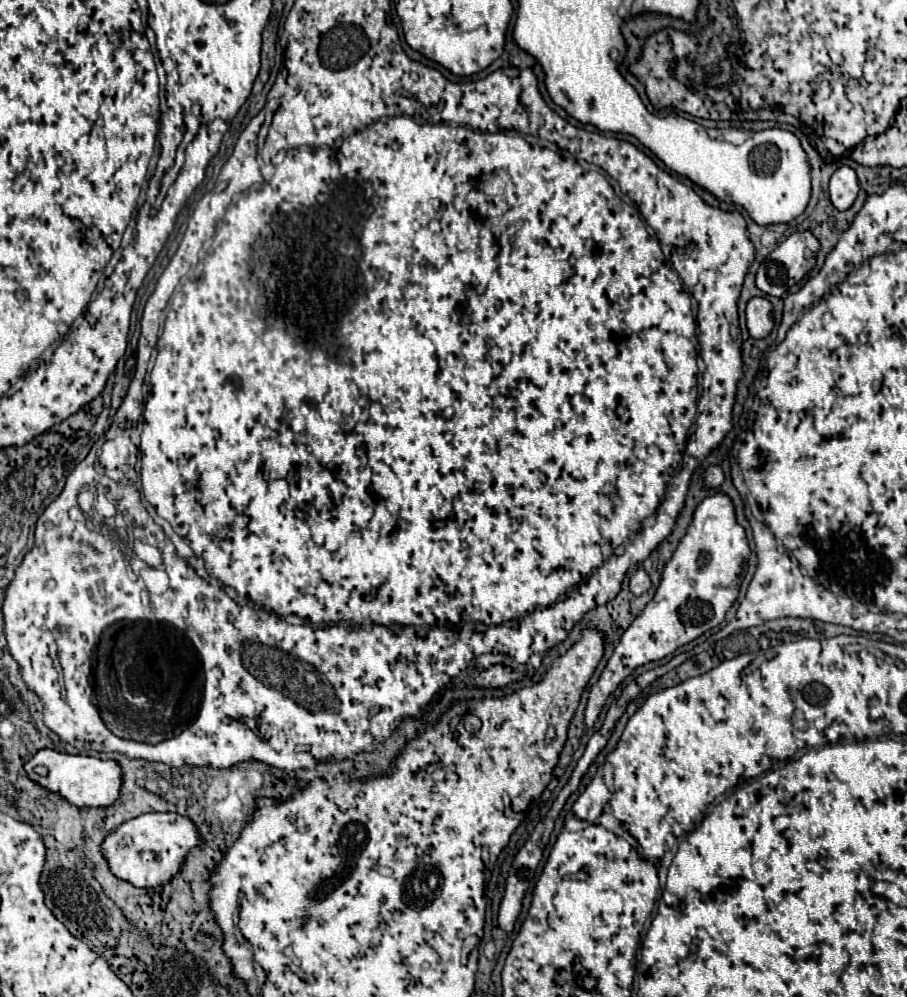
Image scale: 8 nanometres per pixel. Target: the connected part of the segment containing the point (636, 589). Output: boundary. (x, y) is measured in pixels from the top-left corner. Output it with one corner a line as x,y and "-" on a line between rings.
639,568
639,570
631,576
629,587
631,587
632,593
639,596
639,594
643,594
643,592
649,590
651,584
649,574
647,574
643,568

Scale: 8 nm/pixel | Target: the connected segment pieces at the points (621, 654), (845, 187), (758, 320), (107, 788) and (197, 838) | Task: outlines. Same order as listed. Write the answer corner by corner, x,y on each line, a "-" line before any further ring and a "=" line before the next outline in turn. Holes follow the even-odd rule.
713,494
707,496
695,510
693,514
693,522
687,528
687,534
681,538
673,558
665,564
663,570
663,578
661,584
657,588
655,598
645,606
645,610
641,612
641,616
637,616
631,626
625,630
625,634
621,636
619,644
615,646
613,656
609,658
601,678
597,680
597,684
591,686
589,690
589,702
585,708
585,724
587,728
593,728
595,720
599,718
609,694
637,668
655,660
661,660
669,654
673,654
679,646
685,646
689,642
693,642
695,638
699,638
703,632
719,626
727,614
727,610
733,606
733,602
739,596
739,586
741,586
741,572
743,572
743,564
749,558
749,544
747,544
747,536
743,526
737,522
735,516
735,506
731,502
731,498
727,494
=
841,166
831,176
829,194
831,194
831,202
837,210
847,210
853,206
853,202
859,194
859,180
857,180
857,174
853,172
853,168
=
751,298
747,304
747,328
753,338
765,338
771,334
773,322
773,306
767,298
=
39,750
27,764
27,774
31,774
31,780
39,782
47,790
53,790
61,794
67,802
71,802
77,808
89,808
89,806
111,806
115,798
119,798
119,790
123,784
123,770
115,760
99,760
93,756
73,756
57,750
-
37,766
47,766
49,774
39,776
35,772
=
173,812
143,814
121,824
113,834
109,834
103,842
103,854
117,878
127,880
133,886
149,888
171,882
171,878
179,874
179,866
183,864
185,856
201,844
203,838
191,818

